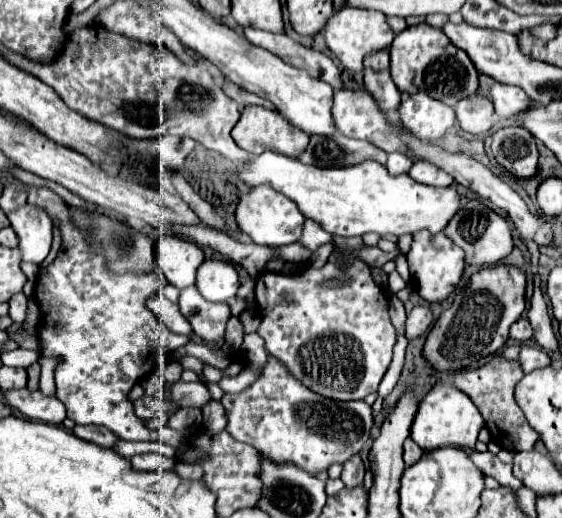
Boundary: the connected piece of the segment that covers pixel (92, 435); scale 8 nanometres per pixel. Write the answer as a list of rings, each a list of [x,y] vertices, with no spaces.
[[[75,425],[73,433],[83,439],[83,441],[91,441],[95,445],[101,447],[115,447],[119,437],[115,437],[115,433],[111,433],[109,429],[103,429],[99,425]]]

